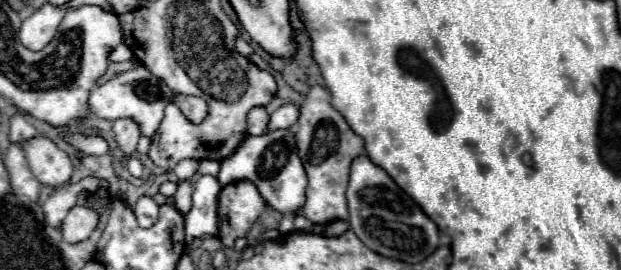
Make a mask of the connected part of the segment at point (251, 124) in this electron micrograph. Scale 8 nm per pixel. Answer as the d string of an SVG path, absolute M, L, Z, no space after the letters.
M254 107L248 113L248 135L264 135L268 131L268 113L264 107Z

